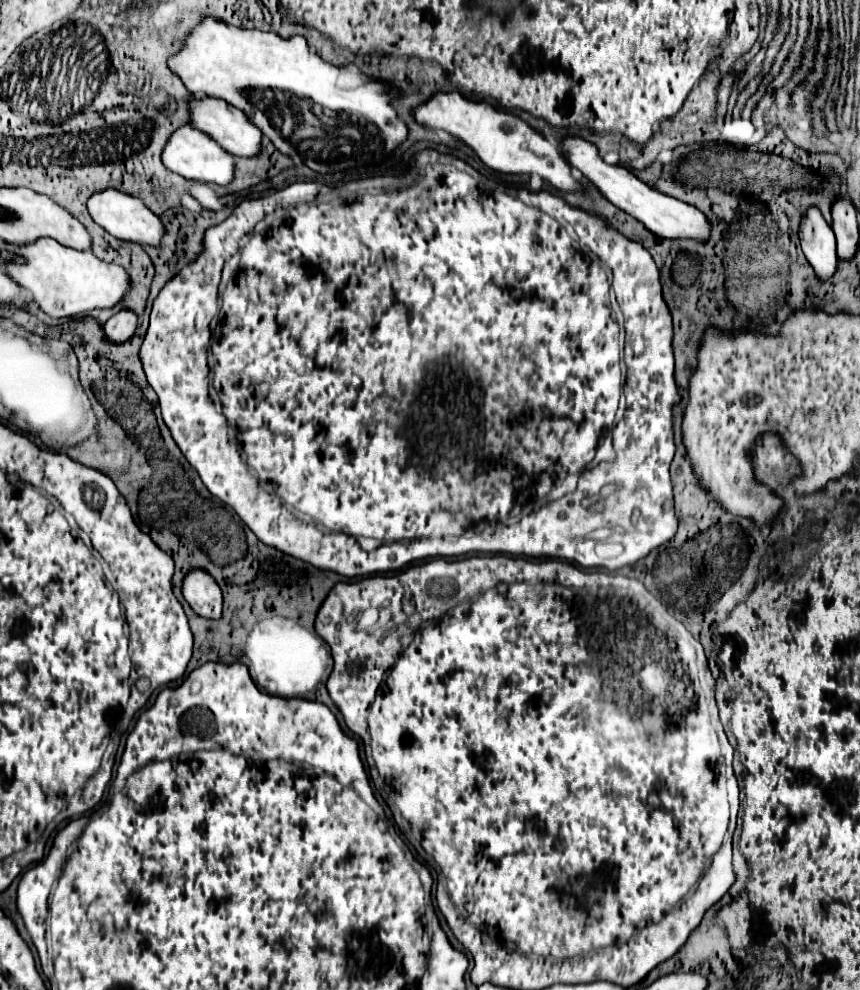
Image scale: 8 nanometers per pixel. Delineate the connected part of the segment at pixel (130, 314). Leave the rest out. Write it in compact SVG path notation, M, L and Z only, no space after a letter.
M122 309L104 323L104 331L110 341L126 341L128 337L134 335L136 327L138 315L132 309Z

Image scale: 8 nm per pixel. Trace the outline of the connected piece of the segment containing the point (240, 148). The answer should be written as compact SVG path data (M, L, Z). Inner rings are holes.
M192 95L188 99L188 113L190 113L190 125L194 129L200 129L202 133L206 133L208 137L212 137L224 151L228 151L232 155L240 155L240 157L254 157L260 153L262 133L248 121L248 117L244 113L240 113L240 109L224 103L222 99Z

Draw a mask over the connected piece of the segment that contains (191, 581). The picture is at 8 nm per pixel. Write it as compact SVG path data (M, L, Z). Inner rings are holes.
M200 567L190 569L182 581L182 595L198 615L208 619L220 619L222 593L208 571Z

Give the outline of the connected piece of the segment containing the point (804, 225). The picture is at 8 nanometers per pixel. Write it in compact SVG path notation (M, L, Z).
M808 207L800 219L800 247L820 279L836 271L836 237L818 207Z

